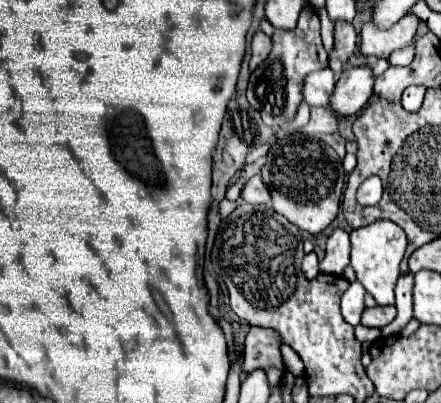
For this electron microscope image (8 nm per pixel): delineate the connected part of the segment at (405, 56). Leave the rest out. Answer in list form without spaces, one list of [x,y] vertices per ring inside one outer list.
[[[413,42],[401,50],[395,50],[391,56],[389,56],[389,62],[391,66],[407,66],[409,62],[413,62],[413,56],[415,56],[415,48],[413,48]]]

